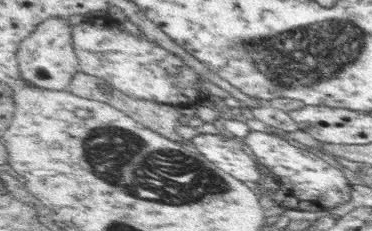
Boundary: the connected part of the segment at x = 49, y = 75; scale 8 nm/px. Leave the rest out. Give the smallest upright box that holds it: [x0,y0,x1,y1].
[16,18,78,91]

